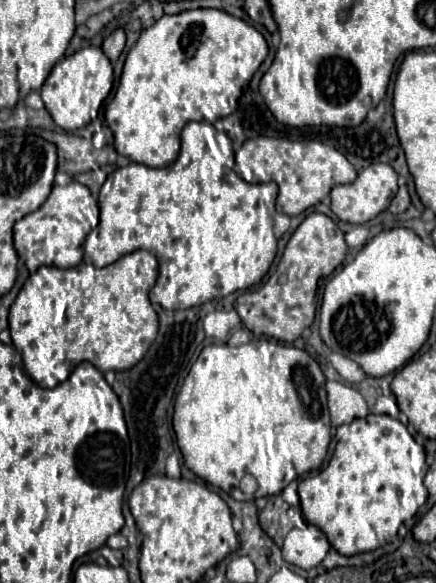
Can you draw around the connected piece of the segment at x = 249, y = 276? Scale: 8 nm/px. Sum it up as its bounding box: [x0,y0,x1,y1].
[83,122,278,310]

